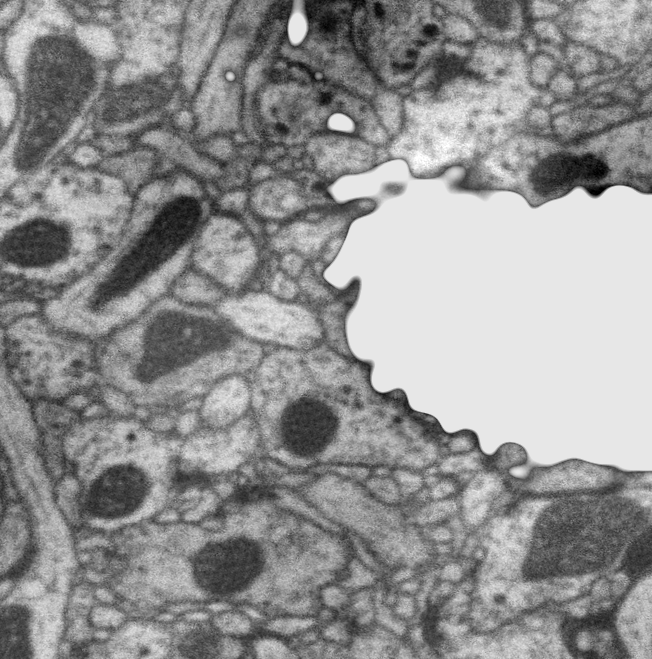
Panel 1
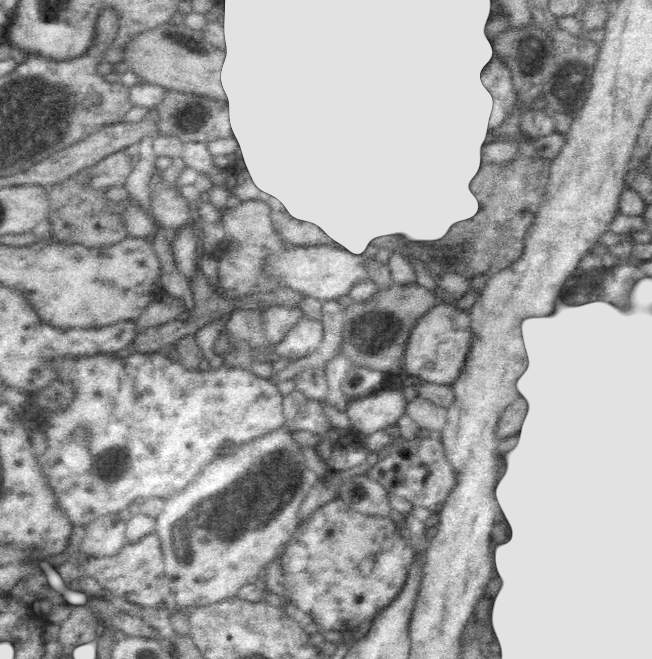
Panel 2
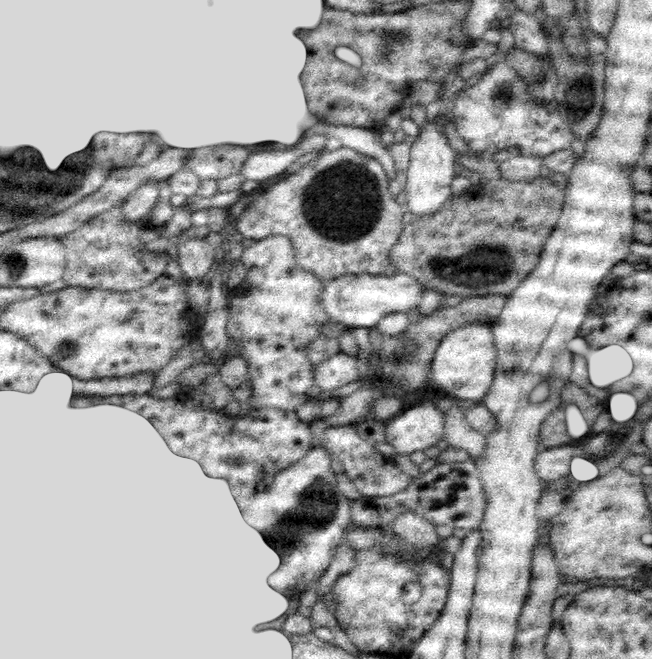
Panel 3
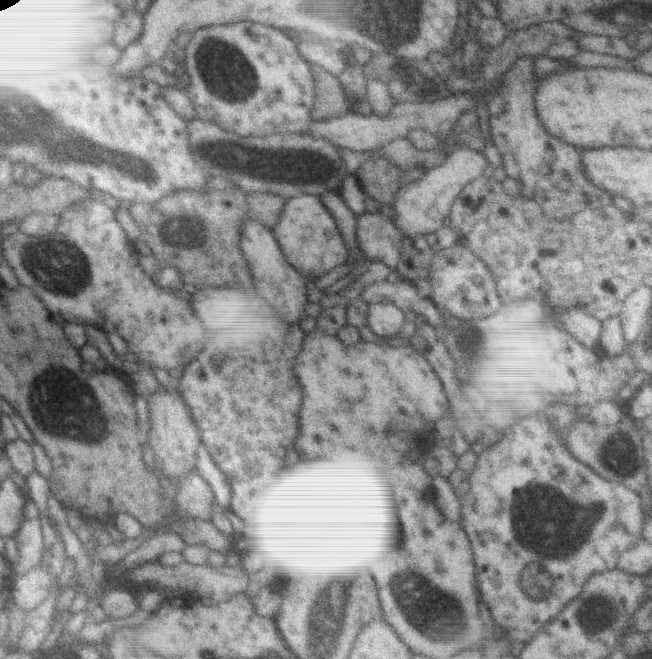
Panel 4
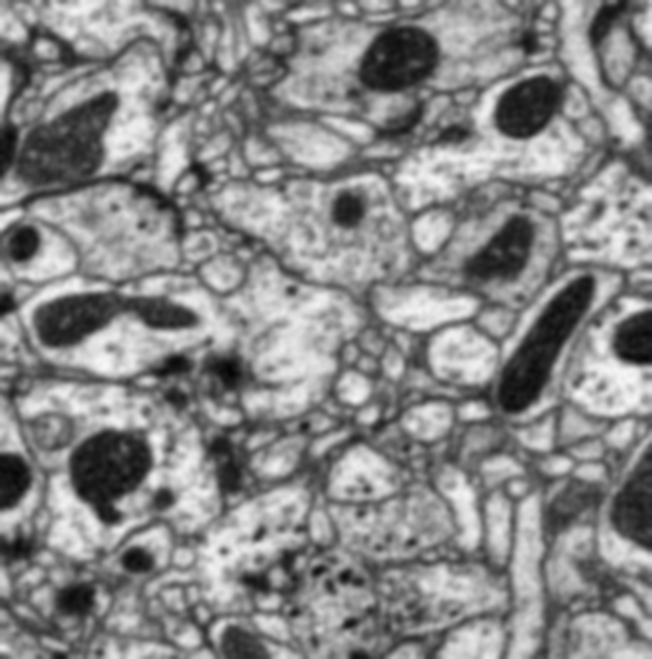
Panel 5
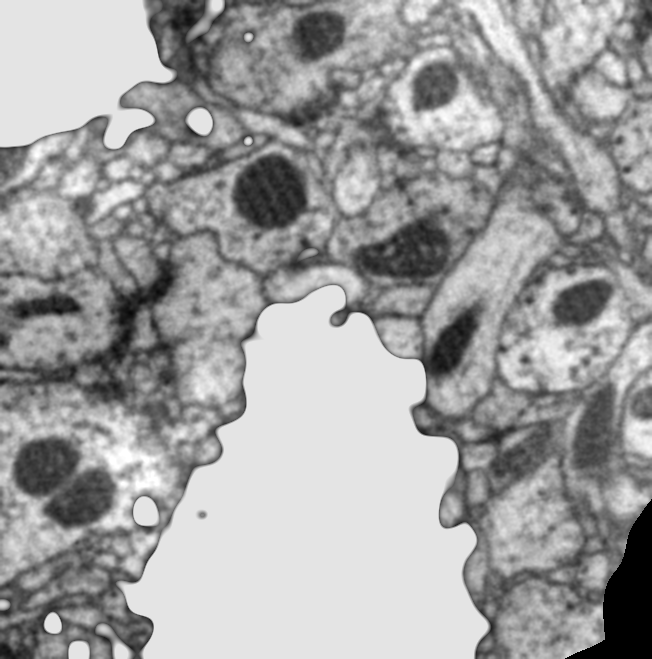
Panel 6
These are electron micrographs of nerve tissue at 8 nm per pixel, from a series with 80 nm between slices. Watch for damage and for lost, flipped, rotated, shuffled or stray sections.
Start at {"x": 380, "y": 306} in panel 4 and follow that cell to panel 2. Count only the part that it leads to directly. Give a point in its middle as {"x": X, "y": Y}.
{"x": 306, "y": 337}

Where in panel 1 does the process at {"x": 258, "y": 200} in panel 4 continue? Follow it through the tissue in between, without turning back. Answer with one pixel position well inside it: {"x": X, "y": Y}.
{"x": 190, "y": 286}

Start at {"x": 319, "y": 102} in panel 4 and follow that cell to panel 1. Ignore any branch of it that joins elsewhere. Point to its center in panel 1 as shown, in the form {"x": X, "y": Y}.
{"x": 137, "y": 166}

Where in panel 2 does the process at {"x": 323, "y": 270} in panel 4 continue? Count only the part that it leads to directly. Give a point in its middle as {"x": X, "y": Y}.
{"x": 439, "y": 344}

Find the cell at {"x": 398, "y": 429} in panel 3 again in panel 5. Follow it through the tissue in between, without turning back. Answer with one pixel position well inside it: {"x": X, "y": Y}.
{"x": 426, "y": 421}

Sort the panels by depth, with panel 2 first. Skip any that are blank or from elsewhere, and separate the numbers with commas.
2, 3, 6, 1, 5, 4

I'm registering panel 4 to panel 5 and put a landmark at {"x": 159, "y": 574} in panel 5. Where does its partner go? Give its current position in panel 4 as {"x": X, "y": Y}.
{"x": 628, "y": 432}

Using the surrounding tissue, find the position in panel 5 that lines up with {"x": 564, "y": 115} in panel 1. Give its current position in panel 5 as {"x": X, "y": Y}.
{"x": 156, "y": 560}

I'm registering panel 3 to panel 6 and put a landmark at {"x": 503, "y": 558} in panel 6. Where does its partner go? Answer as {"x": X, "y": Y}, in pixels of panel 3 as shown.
{"x": 576, "y": 568}

